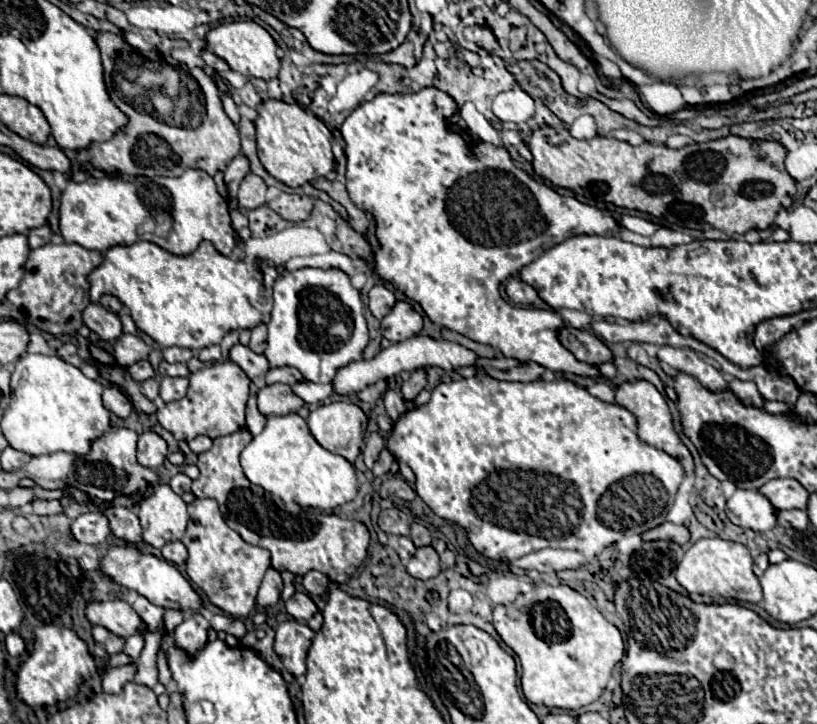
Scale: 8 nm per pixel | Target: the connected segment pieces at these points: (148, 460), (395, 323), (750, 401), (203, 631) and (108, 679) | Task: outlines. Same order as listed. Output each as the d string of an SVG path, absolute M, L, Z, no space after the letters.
M143 432L137 442L137 458L143 466L159 468L167 458L167 442L155 432Z
M397 302L395 308L391 308L391 312L381 320L381 334L393 344L417 336L421 328L423 318L411 308L409 302Z
M731 381L728 388L747 406L761 408L764 404L764 399L761 398L761 394L759 394L753 381Z
M195 612L187 616L183 624L179 624L179 628L175 628L175 642L179 648L195 652L205 646L207 630L209 630L207 618L201 612Z
M127 664L127 666L119 666L119 668L109 668L107 672L103 672L103 676L101 676L103 692L117 694L123 688L123 684L133 680L135 670L137 670L135 664Z

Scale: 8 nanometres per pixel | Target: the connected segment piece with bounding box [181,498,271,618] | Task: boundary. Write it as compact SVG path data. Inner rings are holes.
M195 498L189 504L189 524L183 536L183 544L189 550L187 558L187 576L189 580L201 588L207 600L221 608L225 614L247 618L255 612L255 596L259 592L259 584L271 566L271 556L265 548L247 544L233 528L223 520L219 506L213 498Z

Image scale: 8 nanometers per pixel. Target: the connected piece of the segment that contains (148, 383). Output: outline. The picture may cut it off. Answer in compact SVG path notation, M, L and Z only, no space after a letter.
M149 378L145 382L141 382L141 392L149 398L149 400L157 400L159 398L159 382L155 378Z

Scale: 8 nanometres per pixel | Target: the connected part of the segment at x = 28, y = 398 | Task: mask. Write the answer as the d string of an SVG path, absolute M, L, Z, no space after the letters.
M25 354L17 360L11 374L11 404L1 420L3 436L9 446L43 456L53 452L69 452L75 458L91 452L91 440L97 440L111 428L111 412L103 408L103 386L87 378L77 366L51 354Z

